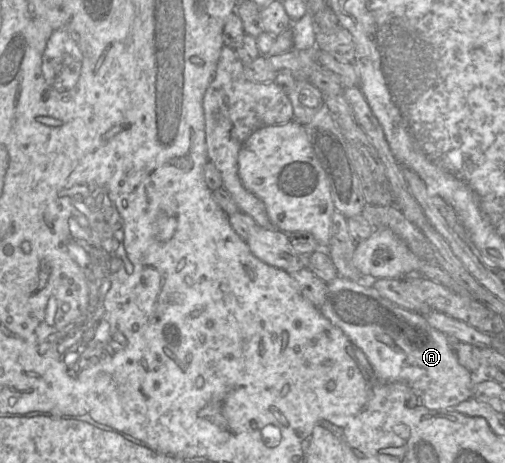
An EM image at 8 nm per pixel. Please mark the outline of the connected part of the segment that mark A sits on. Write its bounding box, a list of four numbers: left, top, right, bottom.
[318,277,476,410]

